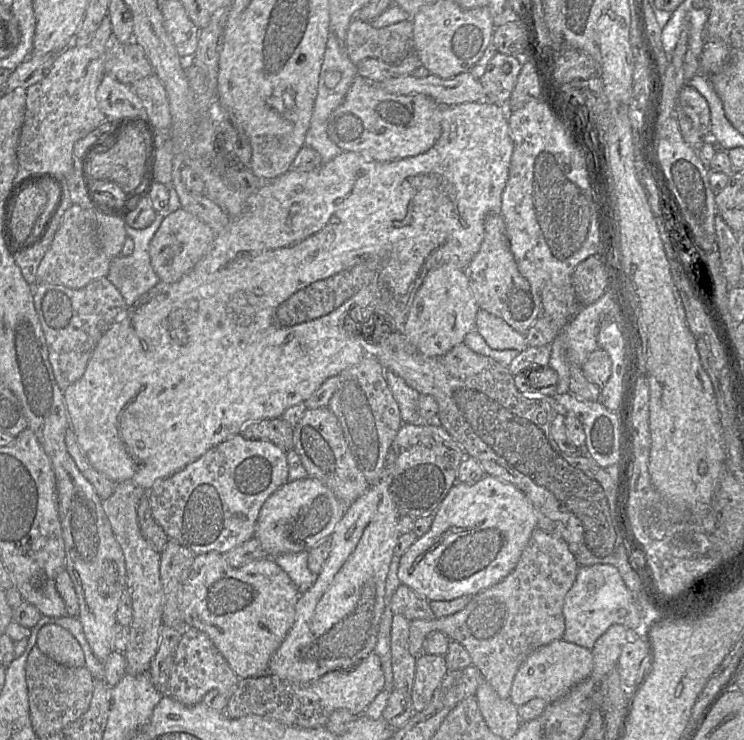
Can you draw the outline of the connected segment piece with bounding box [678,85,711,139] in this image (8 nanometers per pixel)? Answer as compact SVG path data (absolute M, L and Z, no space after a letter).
M685 85L679 92L678 105L690 118L694 128L705 139L710 137L710 110L706 99L692 86Z

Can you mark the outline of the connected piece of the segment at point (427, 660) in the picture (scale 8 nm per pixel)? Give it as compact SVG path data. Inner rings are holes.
M422 653L416 657L415 678L411 693L414 713L422 711L448 672L445 657Z

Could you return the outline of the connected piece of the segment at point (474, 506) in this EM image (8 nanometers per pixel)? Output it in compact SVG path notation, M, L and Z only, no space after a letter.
M492 475L474 484L457 482L435 511L430 529L401 556L398 579L429 601L473 596L515 568L537 524L532 503L513 484Z

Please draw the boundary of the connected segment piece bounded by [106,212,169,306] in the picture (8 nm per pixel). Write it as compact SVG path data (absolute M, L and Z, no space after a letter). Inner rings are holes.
M157 212L154 221L143 229L125 226L128 236L134 241L133 253L129 256L119 254L111 259L106 278L118 289L127 306L160 282L150 262L149 246L168 213Z

